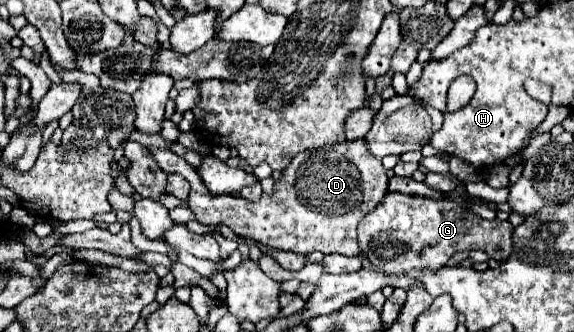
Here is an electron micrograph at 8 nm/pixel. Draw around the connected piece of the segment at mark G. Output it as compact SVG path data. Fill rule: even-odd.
M387 193L383 201L363 217L357 229L361 253L383 273L407 273L411 269L439 269L455 253L481 249L491 259L505 261L513 251L513 225L487 221L471 213L465 203L437 201L419 195Z

